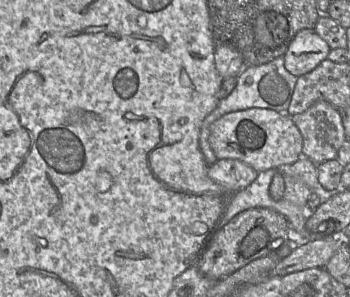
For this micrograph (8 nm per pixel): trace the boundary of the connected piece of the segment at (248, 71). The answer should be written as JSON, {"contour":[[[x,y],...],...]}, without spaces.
{"contour":[[[280,56],[266,64],[245,66],[243,68],[237,76],[237,84],[233,91],[226,98],[219,101],[218,106],[204,118],[201,124],[199,145],[208,168],[216,163],[218,159],[209,141],[211,124],[227,113],[254,107],[272,109],[281,114],[289,115],[288,107],[292,99],[297,78],[285,68],[284,56]]]}

